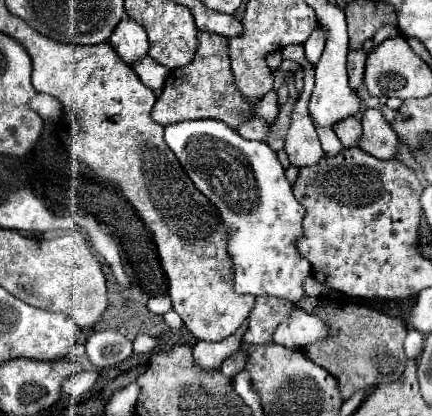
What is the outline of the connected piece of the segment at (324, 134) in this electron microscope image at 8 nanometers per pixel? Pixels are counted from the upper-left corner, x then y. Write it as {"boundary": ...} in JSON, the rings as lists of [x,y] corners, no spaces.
{"boundary":[[[314,122],[314,128],[318,128],[318,138],[322,142],[322,150],[326,154],[338,154],[342,150],[342,144],[338,140],[338,136],[332,132],[332,130],[322,130],[316,122]]]}

